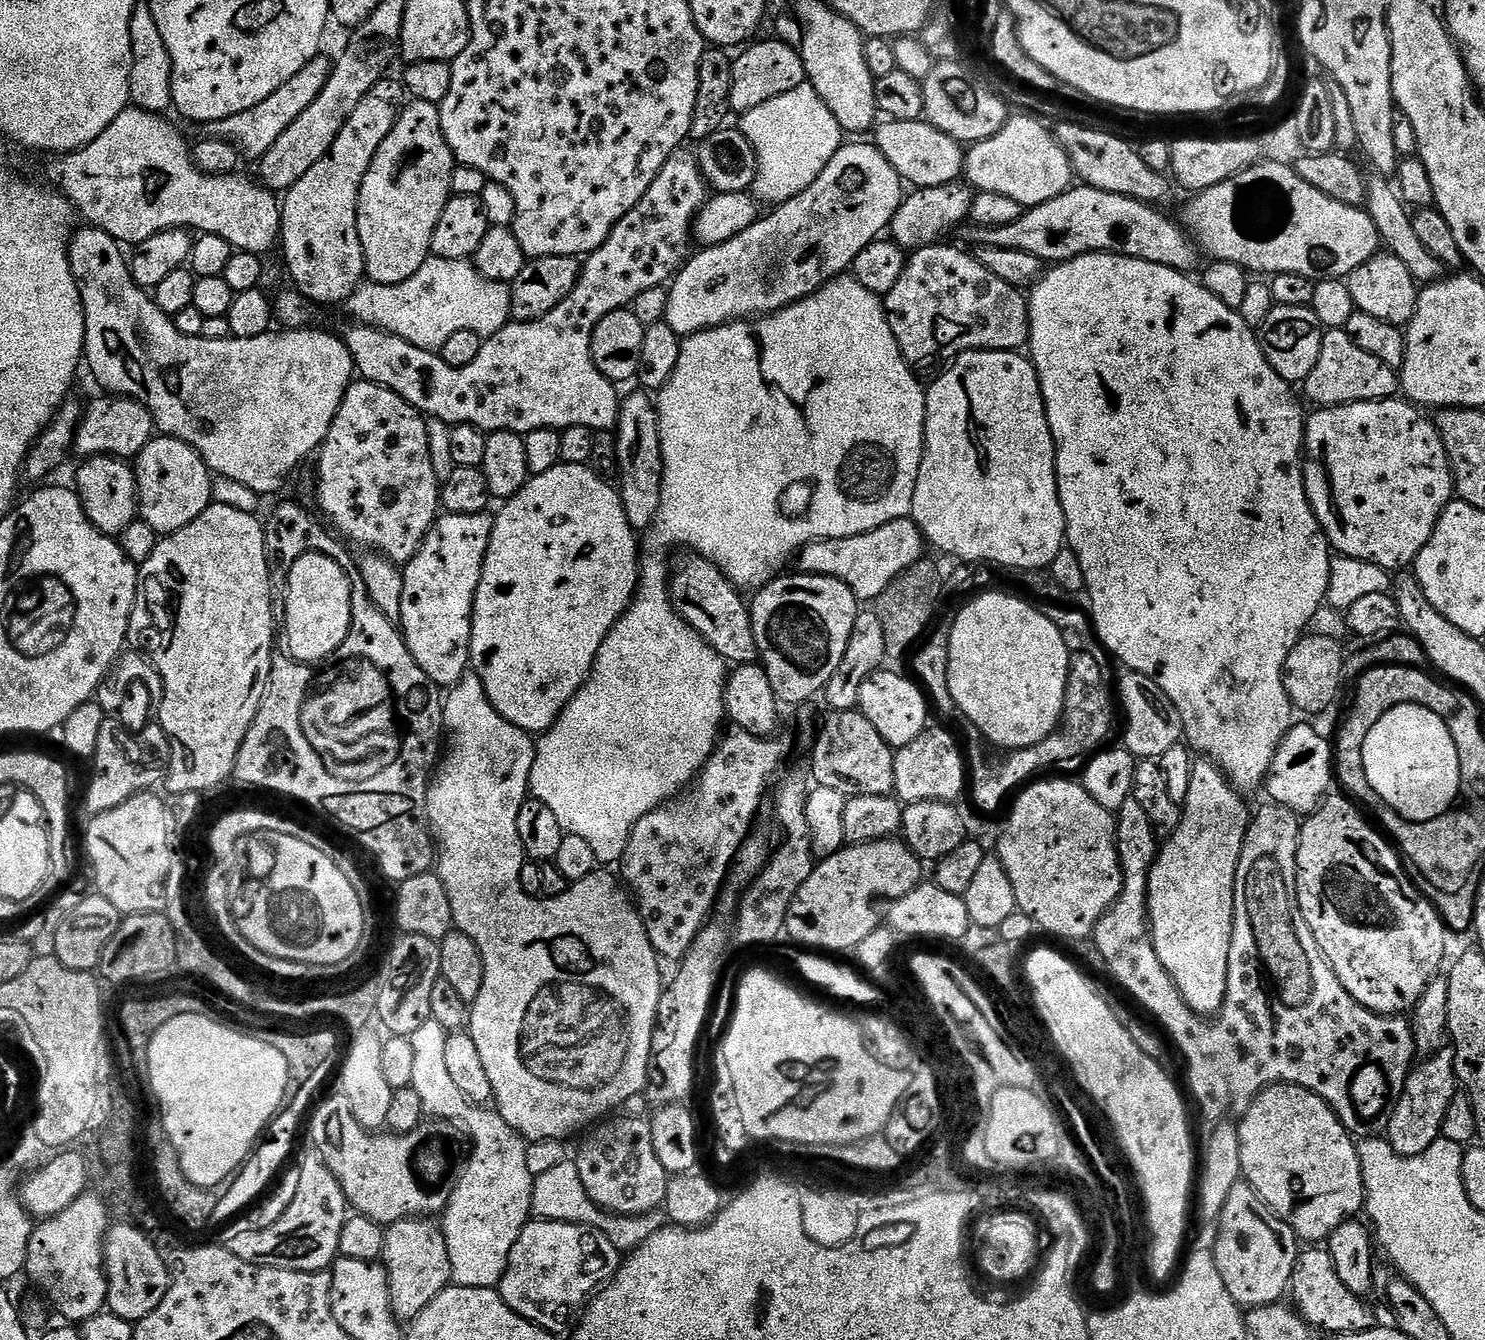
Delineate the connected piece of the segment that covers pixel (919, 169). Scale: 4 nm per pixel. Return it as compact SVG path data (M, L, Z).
M885 119L875 125L875 134L876 149L886 158L886 162L890 162L890 166L894 166L901 181L913 189L954 184L964 175L965 145L950 138L950 134L942 134L942 130L929 124L927 119L910 122Z

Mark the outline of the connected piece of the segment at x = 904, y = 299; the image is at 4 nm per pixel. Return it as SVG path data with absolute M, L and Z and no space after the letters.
M937 242L917 248L907 257L902 278L894 282L894 290L883 297L890 330L898 338L898 346L913 366L927 360L955 361L961 352L1014 352L1028 342L1028 301L1021 289L1002 282L990 274L975 255L967 256L960 248L951 248L948 242Z

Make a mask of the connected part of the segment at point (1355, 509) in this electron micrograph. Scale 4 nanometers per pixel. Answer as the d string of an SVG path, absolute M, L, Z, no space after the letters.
M1404 398L1320 406L1315 411L1304 425L1304 448L1306 452L1316 452L1320 461L1328 460L1332 496L1324 496L1328 484L1316 480L1308 500L1320 504L1316 517L1329 545L1339 555L1370 562L1379 568L1404 570L1415 565L1422 546L1430 542L1430 534L1442 510L1454 499L1452 467L1435 423L1429 417L1427 420L1419 407Z

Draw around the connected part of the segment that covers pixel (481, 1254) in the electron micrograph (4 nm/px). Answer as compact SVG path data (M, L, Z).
M433 1019L414 1030L410 1037L414 1048L411 1087L422 1098L429 1117L454 1125L470 1141L470 1155L457 1175L456 1189L442 1213L442 1231L452 1267L451 1283L458 1288L496 1288L504 1276L510 1250L514 1250L518 1234L522 1234L532 1216L534 1177L526 1170L528 1144L499 1112L470 1103L458 1090L446 1066L449 1035L449 1029Z

